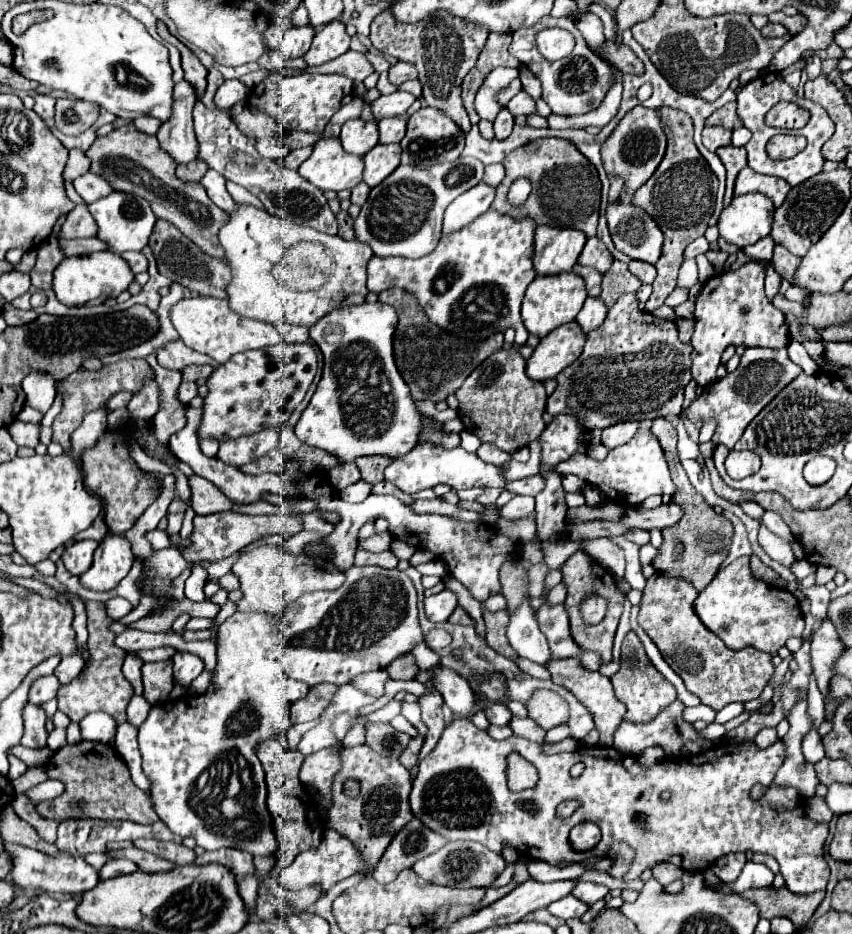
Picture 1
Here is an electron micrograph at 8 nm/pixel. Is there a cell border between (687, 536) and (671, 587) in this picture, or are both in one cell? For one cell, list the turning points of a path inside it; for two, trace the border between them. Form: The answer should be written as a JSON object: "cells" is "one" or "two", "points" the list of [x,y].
{"cells":"two","points":[[657,573],[664,575],[668,578],[681,578],[683,581],[685,581],[685,583],[692,584],[692,586],[699,593]]}

